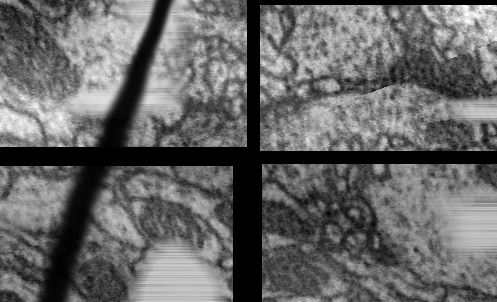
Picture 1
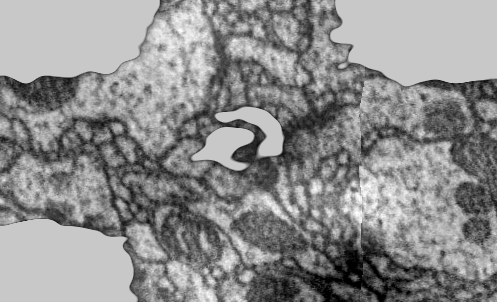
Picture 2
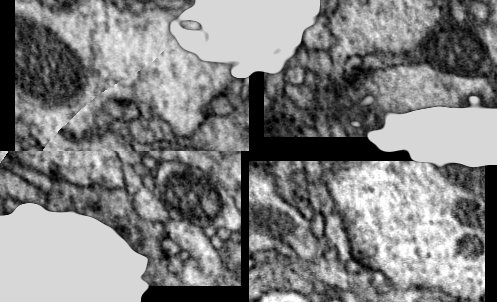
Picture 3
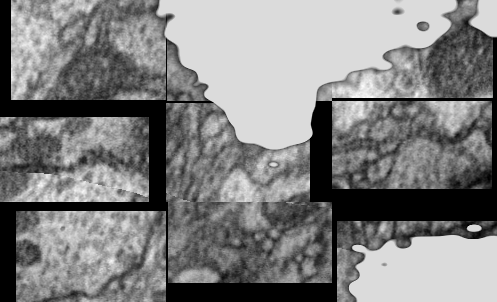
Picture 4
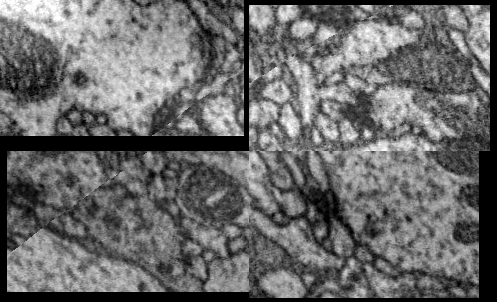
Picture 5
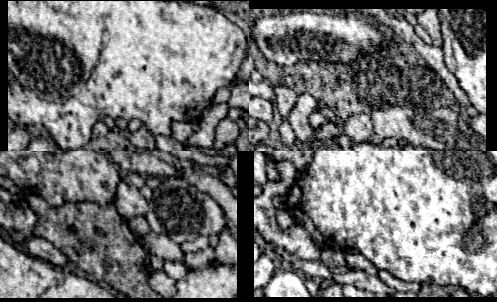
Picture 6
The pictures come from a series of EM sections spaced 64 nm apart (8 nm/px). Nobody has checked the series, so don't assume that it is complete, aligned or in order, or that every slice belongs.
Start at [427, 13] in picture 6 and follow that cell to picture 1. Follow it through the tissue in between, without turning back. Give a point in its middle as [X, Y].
[441, 37]

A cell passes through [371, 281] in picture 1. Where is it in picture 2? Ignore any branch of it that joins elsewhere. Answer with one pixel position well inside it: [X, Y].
[345, 292]

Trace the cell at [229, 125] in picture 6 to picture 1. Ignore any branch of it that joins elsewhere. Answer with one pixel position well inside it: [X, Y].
[142, 130]

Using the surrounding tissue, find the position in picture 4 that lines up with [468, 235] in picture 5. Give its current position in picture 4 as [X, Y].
[26, 258]

